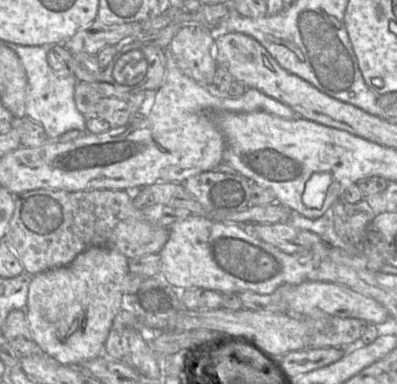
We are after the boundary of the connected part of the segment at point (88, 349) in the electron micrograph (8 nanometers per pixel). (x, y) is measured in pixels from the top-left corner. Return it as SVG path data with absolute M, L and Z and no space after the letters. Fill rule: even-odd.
M93 246L67 266L32 276L24 310L31 335L42 352L66 366L78 366L103 355L109 331L123 307L123 281L128 274L127 257Z

